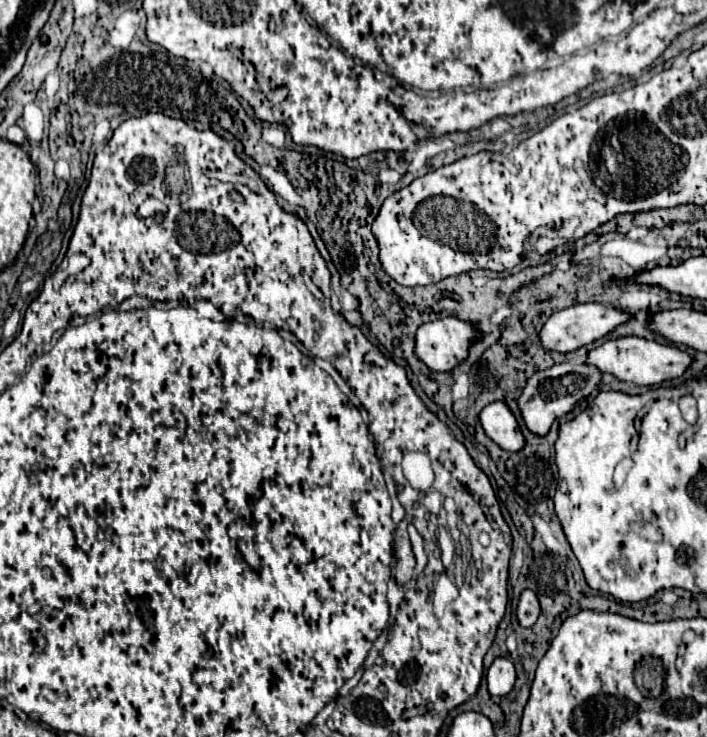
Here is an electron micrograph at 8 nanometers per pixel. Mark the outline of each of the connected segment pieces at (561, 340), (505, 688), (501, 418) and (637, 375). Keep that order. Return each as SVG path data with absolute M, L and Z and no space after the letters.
M583 303L583 305L573 305L567 307L563 311L553 313L545 325L539 331L539 341L541 347L547 351L557 351L557 353L567 353L567 351L575 351L587 343L597 341L599 337L607 335L611 329L615 329L617 325L621 325L623 321L627 321L627 313L615 309L615 307L605 307L601 303Z
M497 657L487 671L487 685L491 695L507 695L515 683L515 667L509 659Z
M501 401L489 403L481 411L479 423L481 423L485 435L505 451L519 451L525 445L525 439L519 431L517 419L511 415L507 405Z
M619 337L619 339L609 339L603 345L591 349L585 359L587 365L597 367L601 373L609 373L621 381L629 381L635 385L659 385L667 379L681 377L685 369L691 363L691 357L685 351L679 351L677 347L667 347L659 345L655 341L647 341L641 337Z

